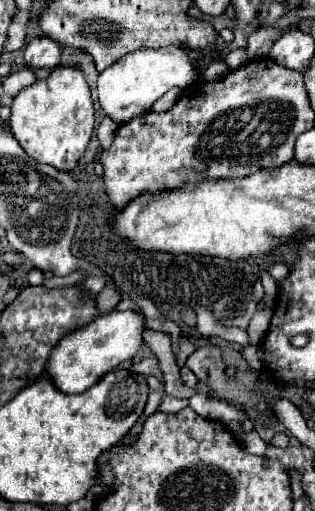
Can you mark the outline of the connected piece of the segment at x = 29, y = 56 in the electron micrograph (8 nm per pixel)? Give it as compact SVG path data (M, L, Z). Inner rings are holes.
M37 37L27 43L25 47L25 63L29 69L53 69L61 61L59 45L49 37Z

